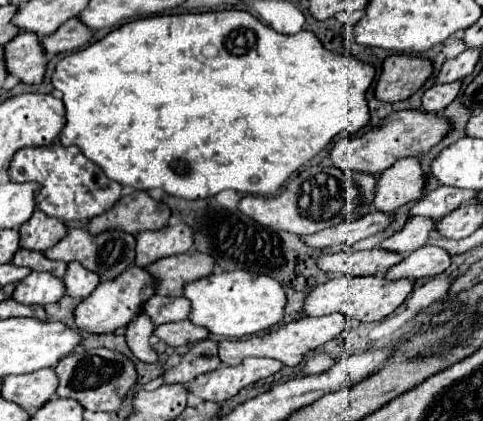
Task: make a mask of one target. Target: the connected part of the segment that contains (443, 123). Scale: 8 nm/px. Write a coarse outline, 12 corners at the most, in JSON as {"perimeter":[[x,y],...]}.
{"perimeter":[[399,110],[337,140],[341,170],[381,174],[427,154],[451,130],[443,114]]}

